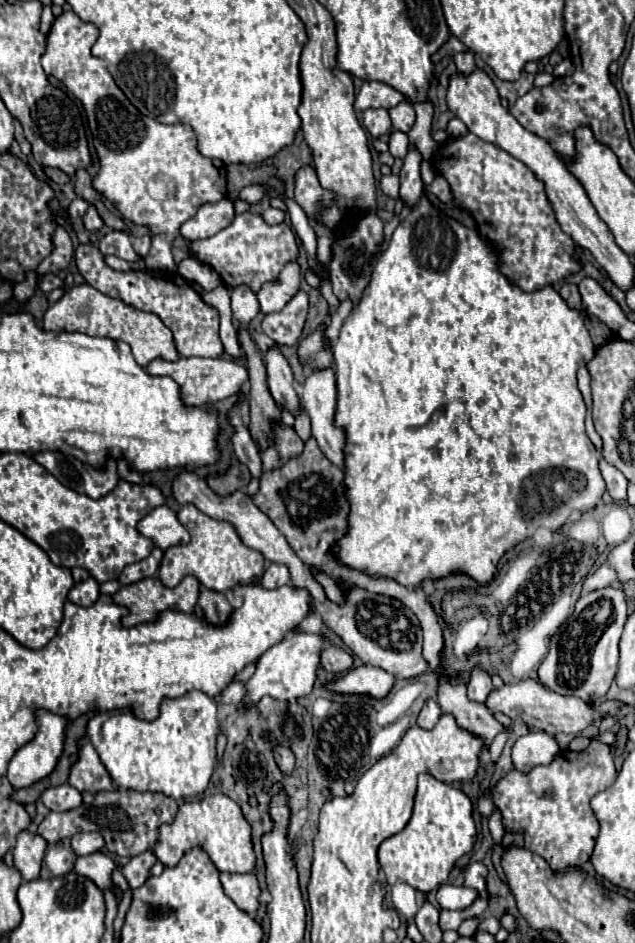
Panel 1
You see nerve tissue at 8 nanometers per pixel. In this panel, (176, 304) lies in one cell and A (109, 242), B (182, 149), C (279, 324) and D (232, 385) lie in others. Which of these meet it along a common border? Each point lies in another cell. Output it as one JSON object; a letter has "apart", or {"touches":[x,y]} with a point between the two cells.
{"A":{"touches":[100,251]},"B":{"touches":[162,269]},"C":"apart","D":{"touches":[201,356]}}

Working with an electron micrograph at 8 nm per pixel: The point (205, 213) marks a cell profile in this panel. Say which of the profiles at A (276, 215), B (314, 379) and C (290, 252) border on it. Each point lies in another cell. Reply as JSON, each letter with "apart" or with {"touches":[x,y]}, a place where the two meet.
{"A":"apart","B":"apart","C":{"touches":[215,233]}}

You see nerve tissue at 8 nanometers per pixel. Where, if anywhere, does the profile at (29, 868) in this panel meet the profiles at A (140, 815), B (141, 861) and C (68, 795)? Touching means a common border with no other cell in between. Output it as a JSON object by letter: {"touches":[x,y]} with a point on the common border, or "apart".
{"A":{"touches":[43,838]},"B":"apart","C":"apart"}

